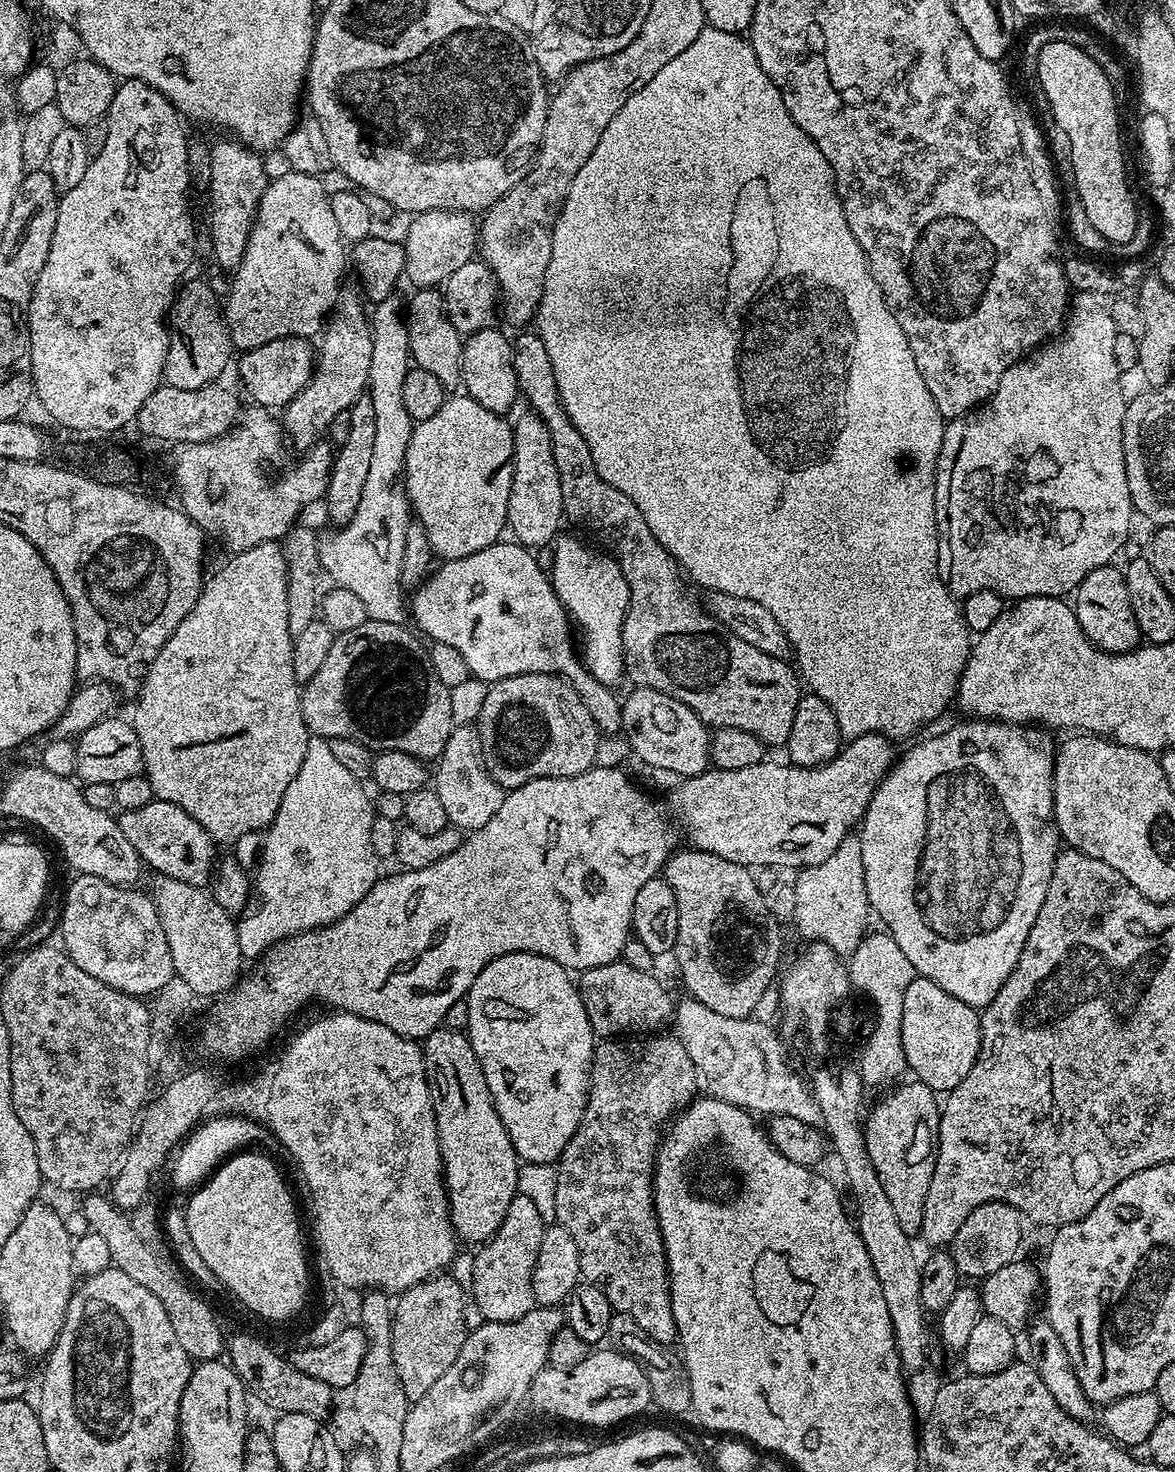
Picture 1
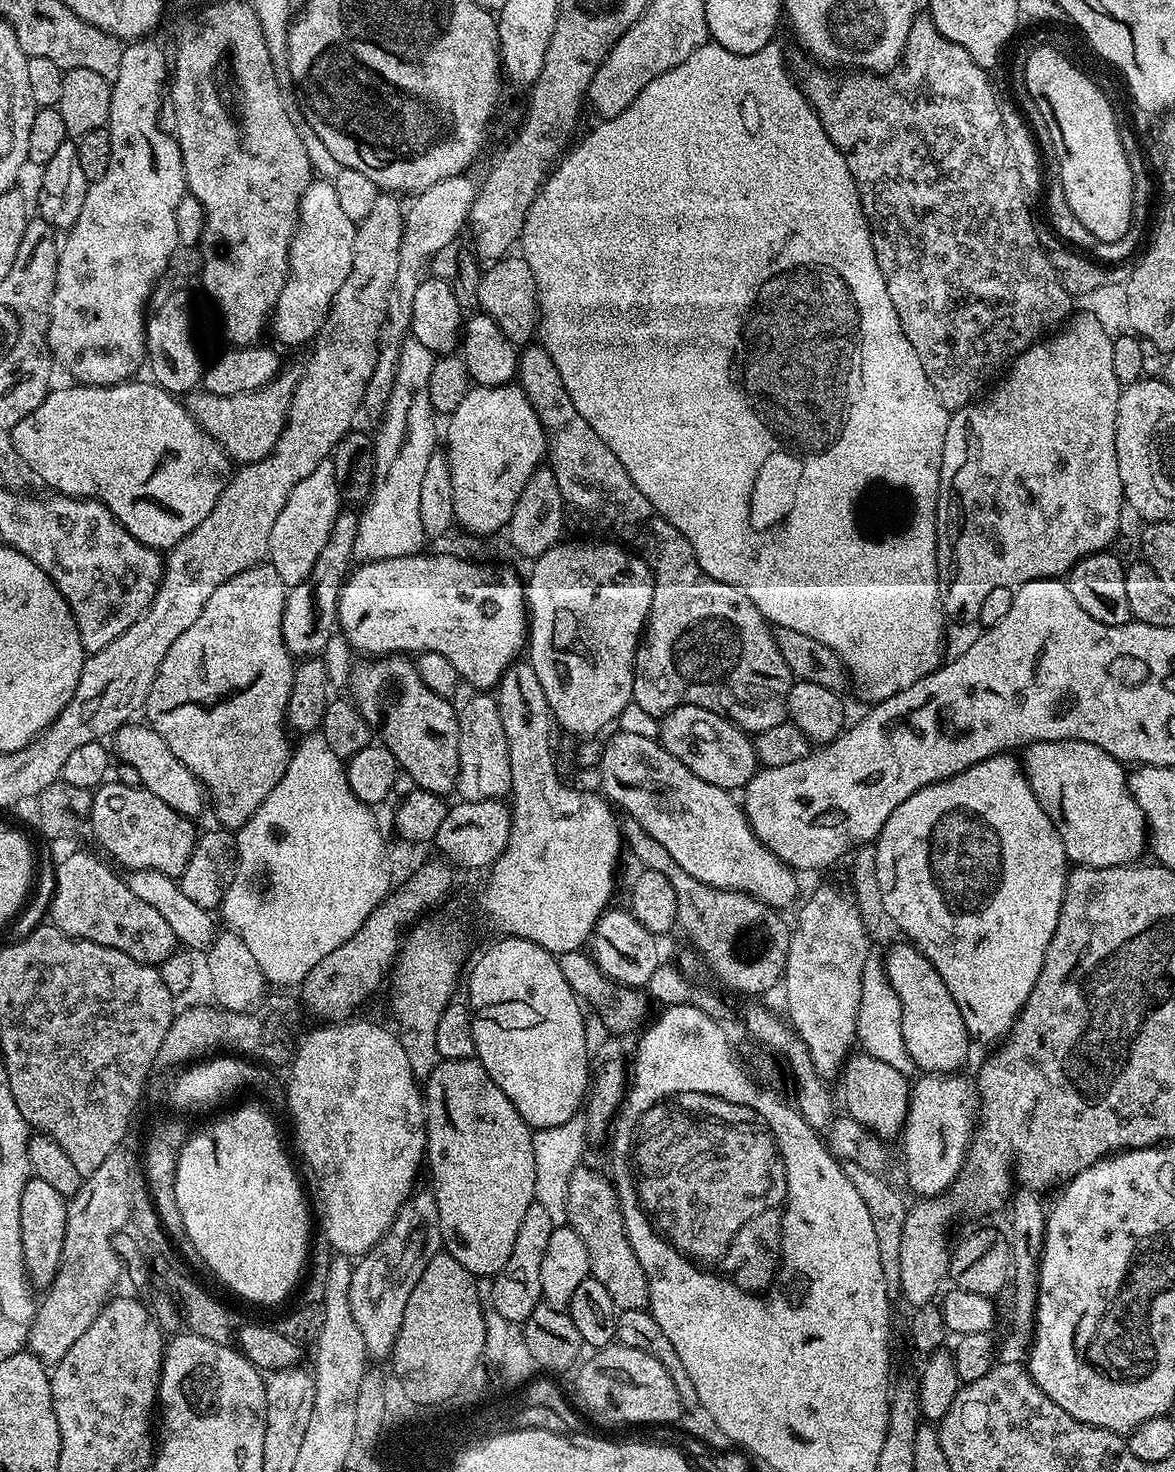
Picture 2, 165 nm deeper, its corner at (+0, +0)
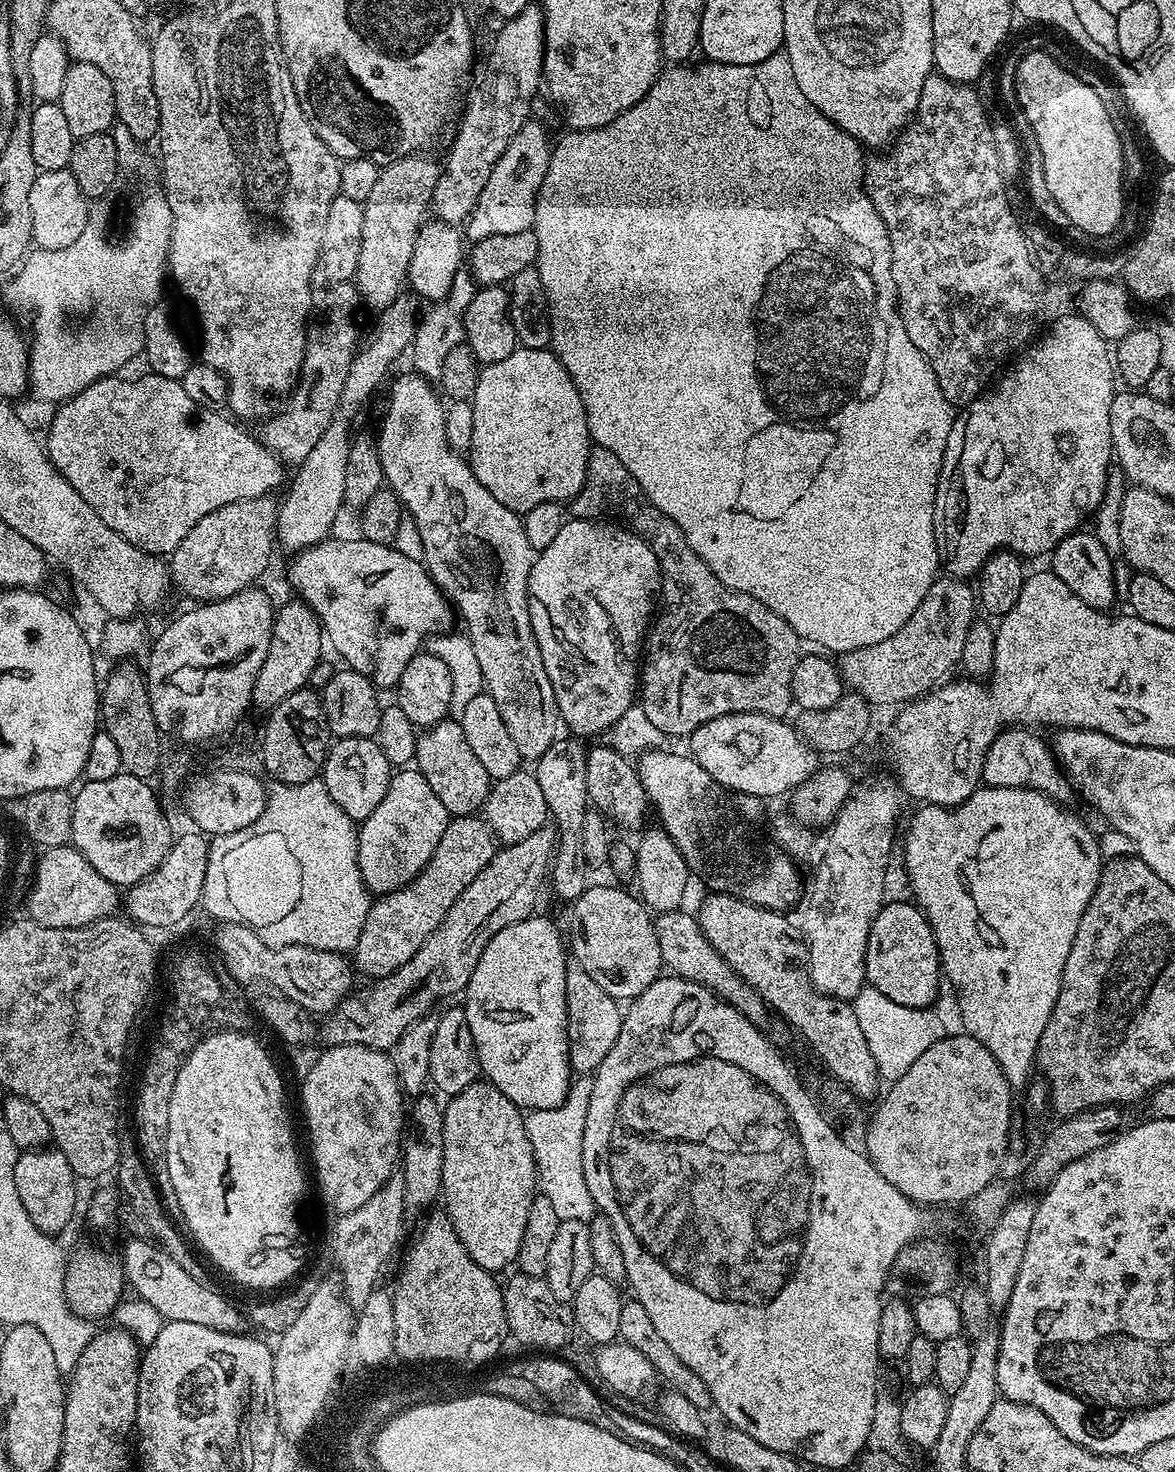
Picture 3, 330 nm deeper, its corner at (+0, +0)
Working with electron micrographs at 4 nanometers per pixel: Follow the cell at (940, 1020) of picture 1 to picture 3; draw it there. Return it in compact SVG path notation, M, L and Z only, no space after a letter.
M904 900L885 903L872 919L870 938L866 942L864 978L890 1002L911 1008L932 1008L942 988L940 951L927 916L915 903Z

